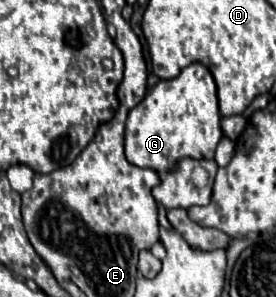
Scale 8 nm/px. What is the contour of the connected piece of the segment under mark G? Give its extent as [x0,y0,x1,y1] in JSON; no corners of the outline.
[126,63,222,173]

